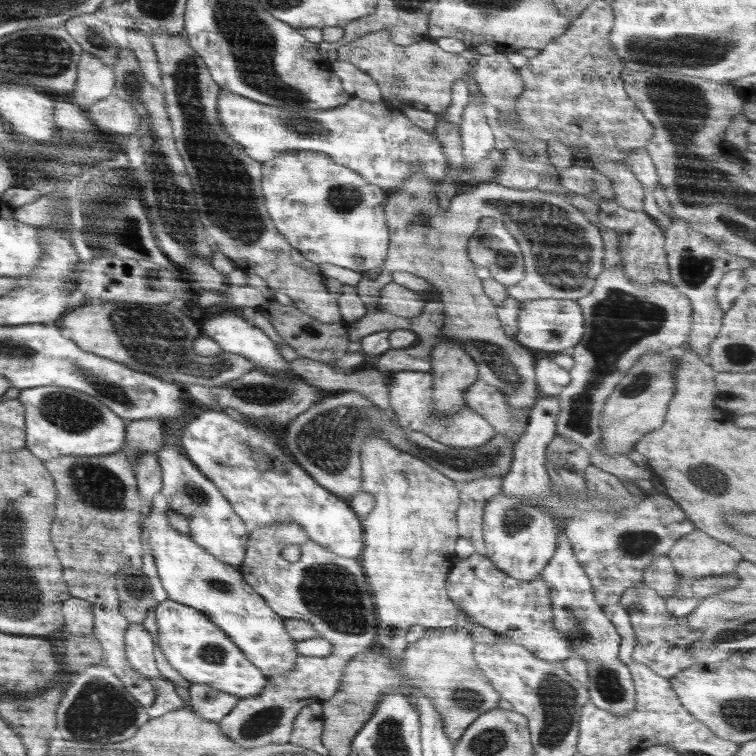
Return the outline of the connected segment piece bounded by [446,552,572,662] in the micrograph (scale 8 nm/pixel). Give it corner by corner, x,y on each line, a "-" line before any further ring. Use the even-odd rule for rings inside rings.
475,552
466,560
456,562
448,573
446,587
455,607
460,607
472,623
492,630
496,635
508,639
508,643
527,648
548,662
564,662
572,656
572,638
560,635
552,627
552,599
542,576
528,582
512,578
497,569
488,556

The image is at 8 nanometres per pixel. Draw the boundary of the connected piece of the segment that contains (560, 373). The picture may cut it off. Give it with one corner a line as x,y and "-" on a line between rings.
536,354
534,370
537,388
543,397
558,397
571,381
569,371
552,362
545,354

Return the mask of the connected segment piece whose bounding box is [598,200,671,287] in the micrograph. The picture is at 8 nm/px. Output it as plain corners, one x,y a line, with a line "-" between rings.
615,200
599,202
598,214
600,224
612,228
619,234
619,248
622,253
622,268
625,275
636,285
649,287
658,281
670,281
669,266
665,250
665,231
659,229
650,215
642,211
628,210
621,207

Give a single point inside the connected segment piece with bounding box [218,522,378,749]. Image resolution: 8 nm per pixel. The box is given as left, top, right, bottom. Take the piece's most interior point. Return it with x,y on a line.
329,591

